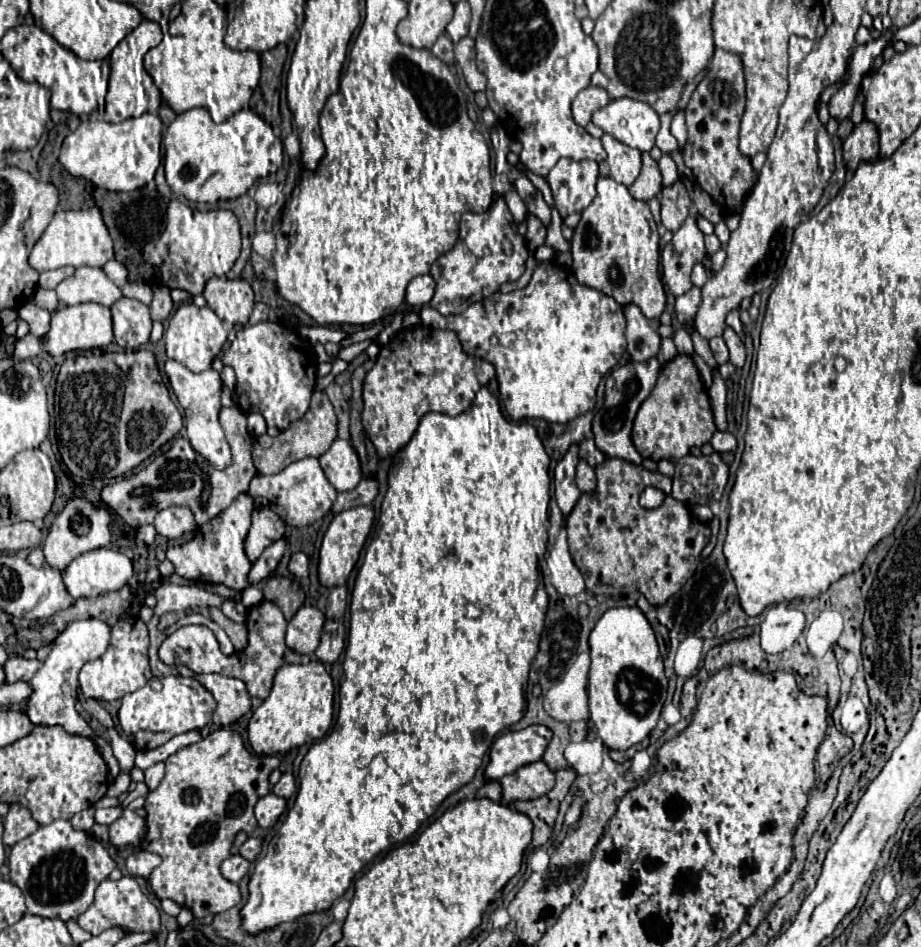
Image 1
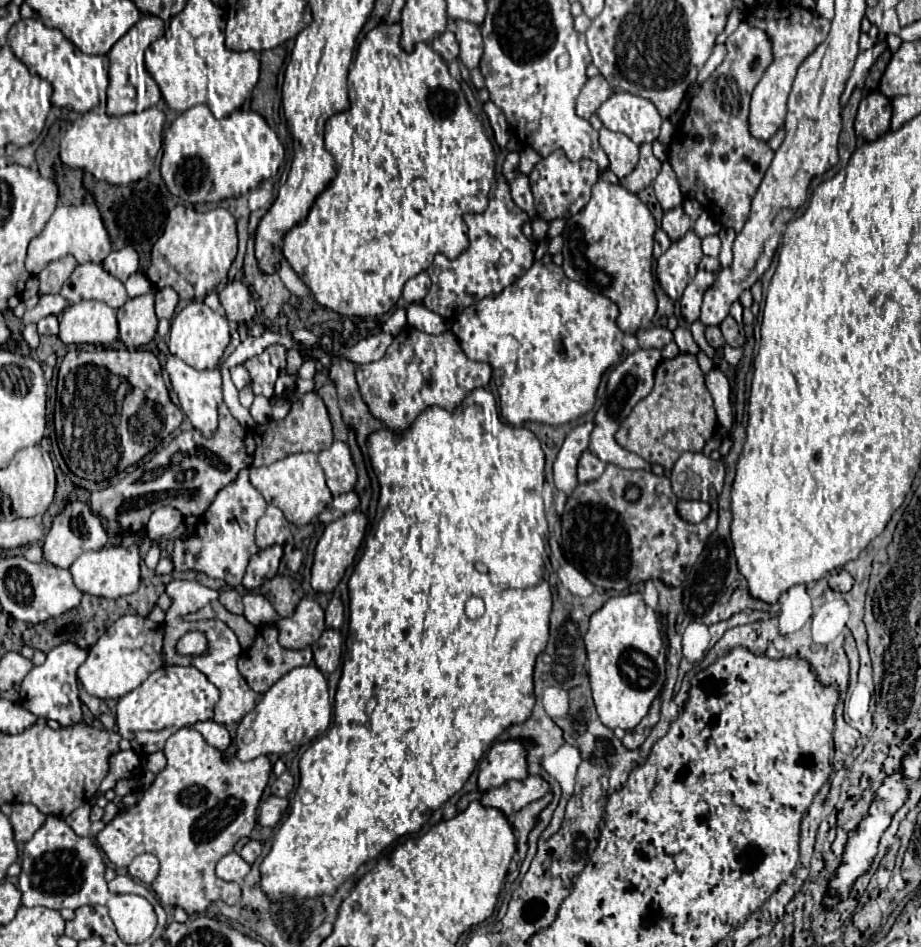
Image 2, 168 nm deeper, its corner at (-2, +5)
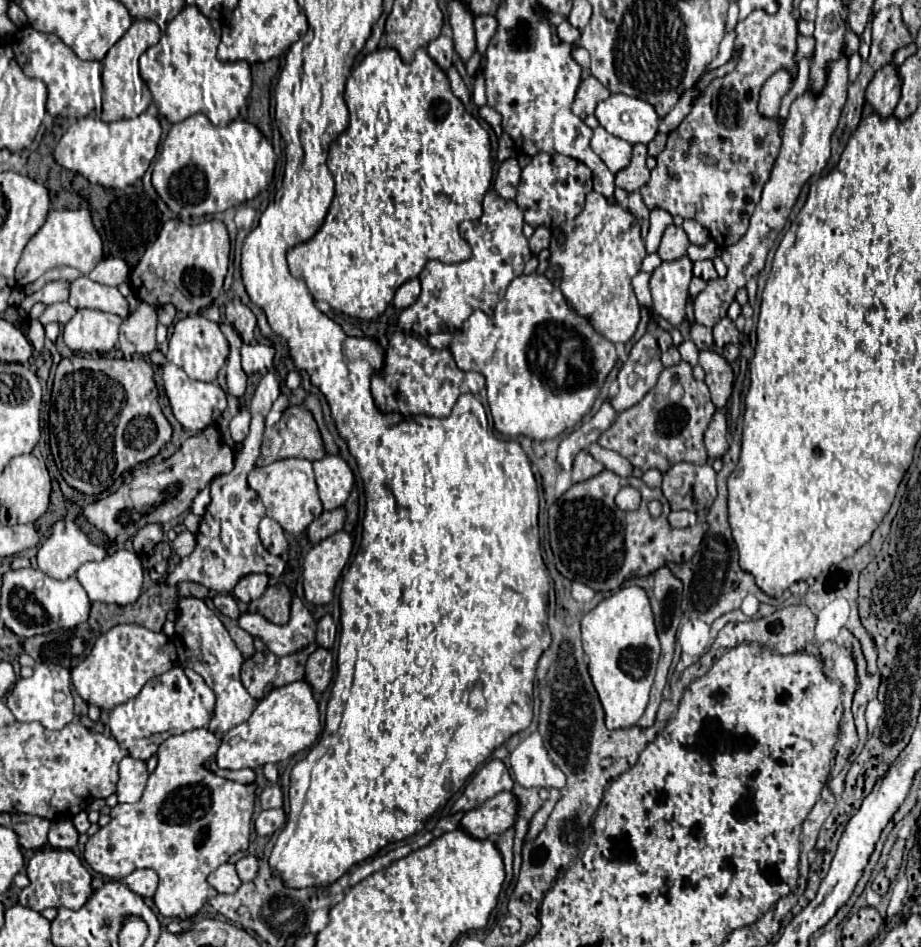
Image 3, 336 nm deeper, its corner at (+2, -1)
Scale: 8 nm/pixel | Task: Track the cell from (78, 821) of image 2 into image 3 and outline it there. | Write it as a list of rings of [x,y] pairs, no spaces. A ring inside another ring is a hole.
[[[70,820],[52,824],[50,834],[48,834],[48,844],[52,848],[60,848],[60,850],[72,850],[78,842],[78,832],[74,828],[74,824]]]

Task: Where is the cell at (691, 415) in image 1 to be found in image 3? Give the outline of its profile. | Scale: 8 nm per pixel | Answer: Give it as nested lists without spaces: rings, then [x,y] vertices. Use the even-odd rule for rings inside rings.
[[[680,362],[672,368],[664,368],[658,384],[636,406],[620,412],[612,428],[602,432],[598,444],[622,454],[634,468],[640,468],[642,472],[656,468],[664,474],[678,462],[706,464],[708,456],[702,436],[714,412],[716,408],[710,400],[706,384],[694,380],[692,366],[688,362]]]

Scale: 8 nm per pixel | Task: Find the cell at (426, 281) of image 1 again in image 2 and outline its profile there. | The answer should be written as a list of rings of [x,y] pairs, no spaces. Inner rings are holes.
[[[420,272],[420,274],[416,274],[414,278],[410,278],[410,280],[406,282],[402,298],[404,298],[408,304],[422,302],[424,296],[428,294],[428,288],[430,288],[430,276],[428,276],[426,272]]]

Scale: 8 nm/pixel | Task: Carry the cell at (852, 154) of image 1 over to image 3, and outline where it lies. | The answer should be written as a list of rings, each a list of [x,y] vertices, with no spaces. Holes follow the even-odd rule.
[[[886,64],[874,74],[870,88],[866,90],[866,102],[872,106],[872,112],[878,112],[882,118],[890,116],[900,100],[902,82],[898,76],[896,64]]]

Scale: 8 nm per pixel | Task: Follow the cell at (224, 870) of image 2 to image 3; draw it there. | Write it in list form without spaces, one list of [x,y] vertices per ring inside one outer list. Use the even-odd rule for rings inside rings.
[[[222,864],[220,868],[216,868],[216,870],[208,876],[208,882],[210,882],[210,886],[214,886],[218,892],[224,892],[224,894],[236,892],[238,886],[242,884],[232,864]]]

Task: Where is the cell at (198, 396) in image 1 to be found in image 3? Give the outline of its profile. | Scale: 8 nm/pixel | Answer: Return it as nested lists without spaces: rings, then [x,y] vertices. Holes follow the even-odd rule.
[[[166,362],[162,366],[162,380],[164,380],[166,396],[170,400],[172,414],[176,416],[176,420],[186,430],[192,430],[192,432],[204,430],[208,424],[216,422],[220,418],[220,414],[224,412],[224,408],[226,408],[226,394],[218,384],[214,384],[214,382],[196,382],[196,380],[188,378],[186,372],[182,368],[178,368],[176,364],[172,364],[172,362]]]

